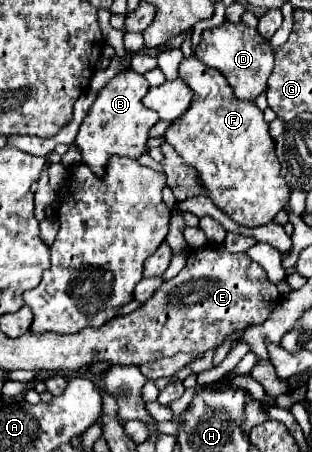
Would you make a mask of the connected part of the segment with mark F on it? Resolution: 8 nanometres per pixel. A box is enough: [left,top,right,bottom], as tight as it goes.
[165,56,291,228]

